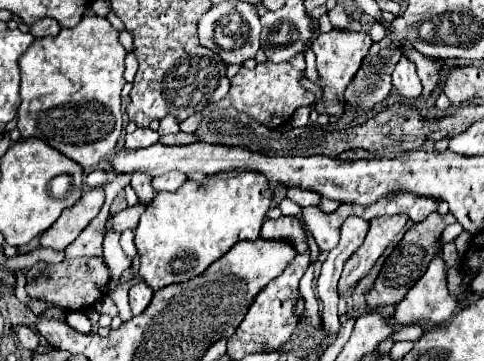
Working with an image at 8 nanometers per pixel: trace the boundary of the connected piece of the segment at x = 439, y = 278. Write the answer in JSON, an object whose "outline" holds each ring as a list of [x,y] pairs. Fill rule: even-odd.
{"outline":[[[435,256],[427,272],[397,304],[395,318],[401,326],[443,324],[455,312],[457,300],[447,290],[447,268],[443,256]]]}

